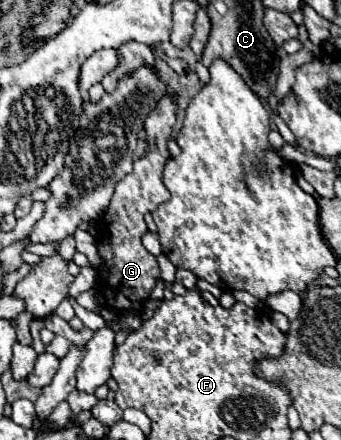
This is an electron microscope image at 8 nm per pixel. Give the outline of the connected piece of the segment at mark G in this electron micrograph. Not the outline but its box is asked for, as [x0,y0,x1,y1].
[95,95,177,313]

